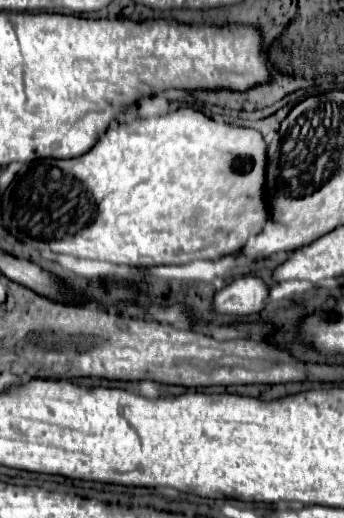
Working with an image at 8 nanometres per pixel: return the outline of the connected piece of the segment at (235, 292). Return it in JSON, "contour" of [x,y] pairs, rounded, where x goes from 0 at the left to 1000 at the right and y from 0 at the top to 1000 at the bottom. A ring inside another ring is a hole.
{"contour":[[[703,533],[628,564],[628,602],[669,610],[721,610],[767,598],[779,575],[779,552],[750,533]]]}

